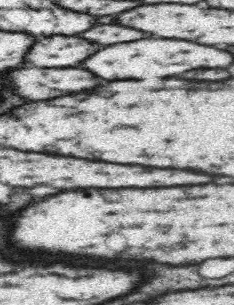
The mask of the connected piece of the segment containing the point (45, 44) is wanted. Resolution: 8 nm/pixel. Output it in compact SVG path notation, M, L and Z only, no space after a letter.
M53 35L53 37L35 39L33 47L27 49L23 61L33 67L75 67L97 49L99 45L89 43L81 37Z

